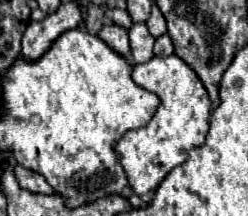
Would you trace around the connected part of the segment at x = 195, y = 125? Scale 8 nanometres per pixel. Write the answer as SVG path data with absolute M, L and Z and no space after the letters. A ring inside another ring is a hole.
M176 54L166 58L154 56L144 64L136 64L132 68L132 80L140 88L160 98L160 106L154 118L144 128L126 132L122 140L116 144L116 154L126 172L128 186L134 190L134 194L146 196L164 180L164 176L172 168L188 160L190 150L204 144L212 104L196 72L188 68L188 64L180 60Z

